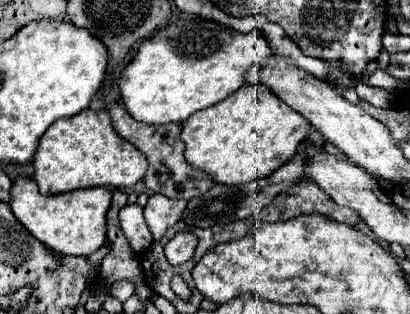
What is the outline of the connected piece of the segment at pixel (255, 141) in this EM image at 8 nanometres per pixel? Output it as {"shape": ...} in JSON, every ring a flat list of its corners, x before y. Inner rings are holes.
{"shape":[[243,84,227,100,189,116,183,122,181,140,185,142,189,166,211,176,215,184,237,186,265,178,289,162,309,134,309,128,311,124,305,116,281,102,267,86]]}

